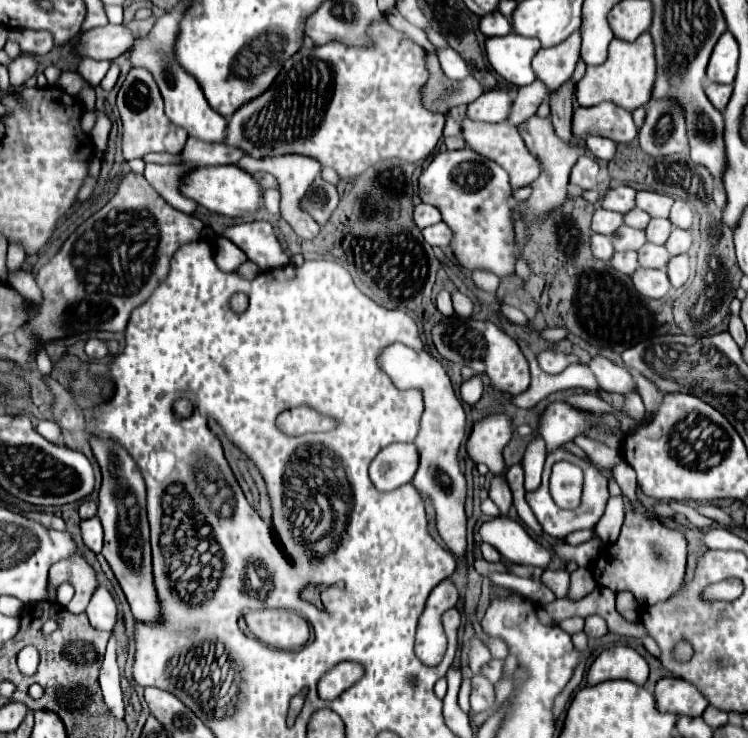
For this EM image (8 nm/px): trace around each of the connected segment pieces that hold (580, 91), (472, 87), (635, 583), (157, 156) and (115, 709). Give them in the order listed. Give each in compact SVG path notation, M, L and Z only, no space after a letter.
M642 33L636 41L620 41L612 39L608 47L608 59L602 65L586 67L580 85L576 83L576 101L582 107L592 107L602 101L612 101L626 111L634 111L650 101L650 89L654 85L654 43L648 33Z
M424 53L426 59L426 69L428 69L428 81L420 89L422 105L428 111L446 115L450 109L472 103L476 97L482 95L480 83L470 75L462 81L450 81L434 53Z
M628 499L628 503L630 503L630 509L624 511L624 525L622 525L620 537L616 543L608 543L602 549L598 559L592 563L592 575L594 575L598 585L608 587L614 593L630 591L640 605L654 605L654 603L670 599L680 589L680 585L684 581L684 575L686 575L686 539L680 531L668 529L658 519L650 519L650 517L642 515L640 511L636 511L632 507L632 499Z
M150 153L144 157L146 163L178 163L182 155L168 155L168 153Z
M116 637L108 641L108 649L104 653L104 661L100 667L100 687L104 695L104 703L114 713L114 717L124 719L124 701L120 689L120 669L116 665Z

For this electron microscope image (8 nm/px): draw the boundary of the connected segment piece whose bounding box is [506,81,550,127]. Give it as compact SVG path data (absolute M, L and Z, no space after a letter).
M534 81L534 83L526 85L526 87L520 87L516 91L516 97L512 101L512 107L510 107L510 113L508 113L506 121L518 127L526 119L530 119L530 115L536 113L538 105L548 95L550 95L550 89L546 89L546 85L542 85L542 81Z

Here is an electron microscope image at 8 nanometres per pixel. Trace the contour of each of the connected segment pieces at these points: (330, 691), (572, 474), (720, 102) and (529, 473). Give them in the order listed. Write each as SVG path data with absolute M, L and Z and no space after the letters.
M338 663L332 671L328 671L318 683L318 695L322 699L334 699L348 687L352 687L364 675L364 667L360 663Z
M560 461L552 467L552 499L562 509L576 509L582 497L582 469Z
M706 83L706 85L704 85L704 89L706 89L706 95L708 95L710 103L712 103L716 109L724 111L724 107L728 105L730 95L732 95L732 85L722 85L722 83Z
M534 435L524 453L524 489L534 491L541 483L542 471L546 459L544 439Z

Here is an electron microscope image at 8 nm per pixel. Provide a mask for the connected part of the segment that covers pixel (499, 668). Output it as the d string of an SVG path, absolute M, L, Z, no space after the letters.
M492 659L492 661L486 665L484 673L486 673L486 677L488 677L492 683L498 683L500 677L504 675L504 661L500 661L500 659Z

